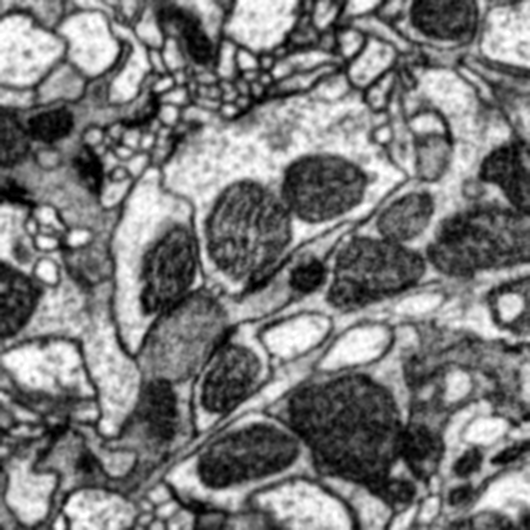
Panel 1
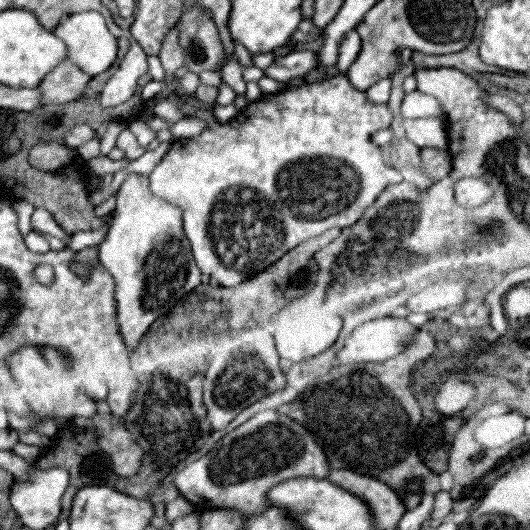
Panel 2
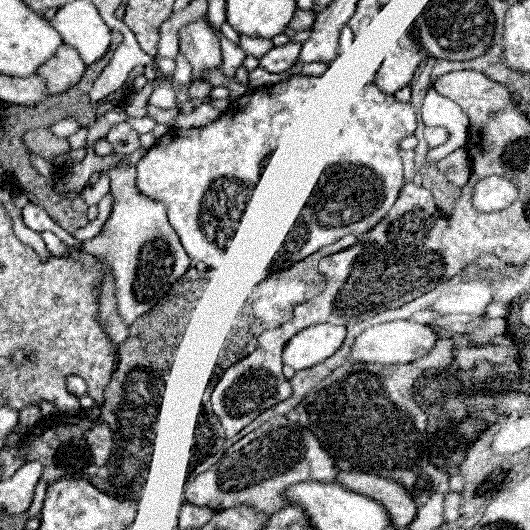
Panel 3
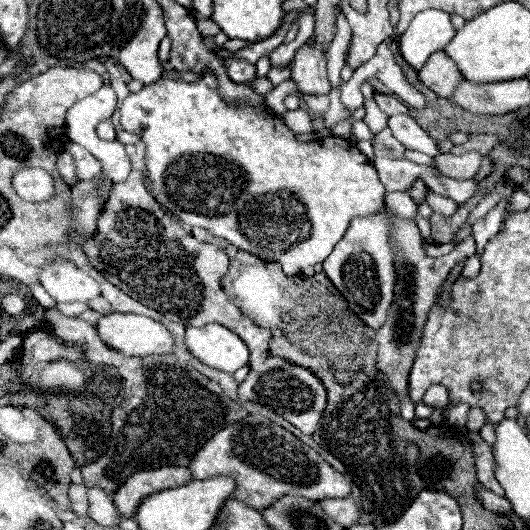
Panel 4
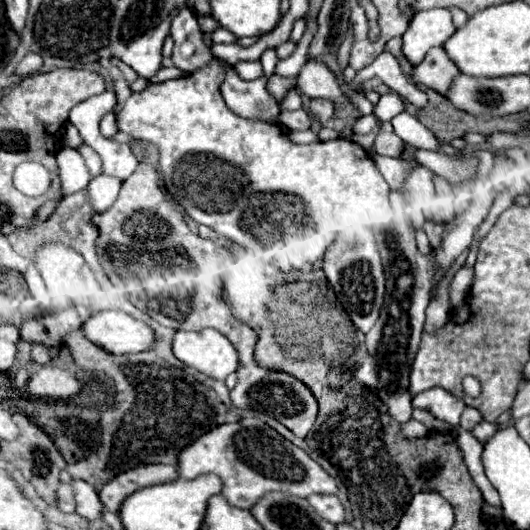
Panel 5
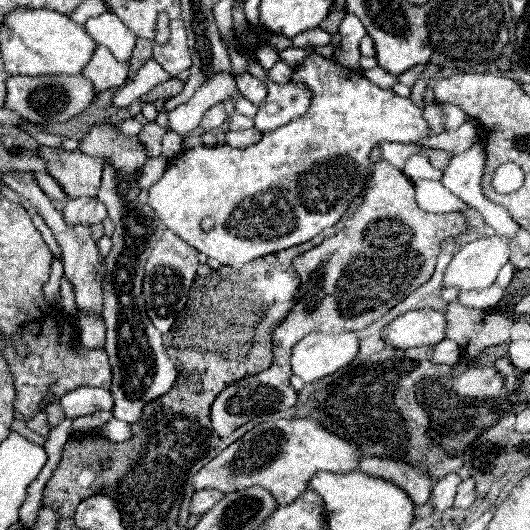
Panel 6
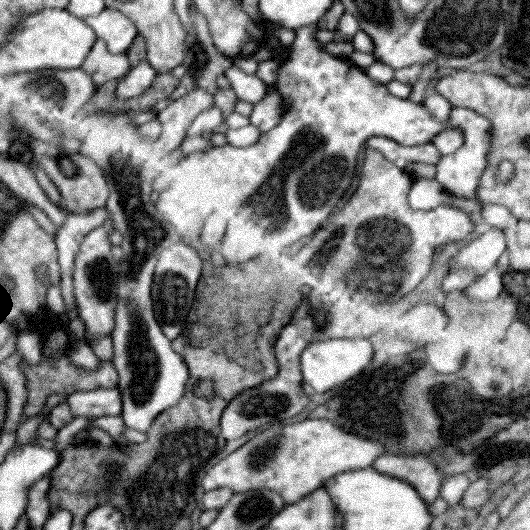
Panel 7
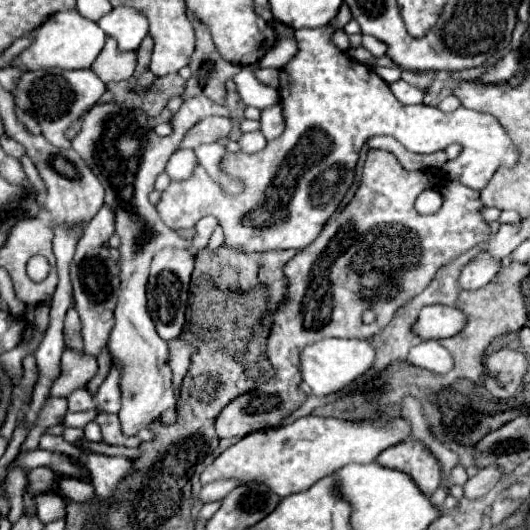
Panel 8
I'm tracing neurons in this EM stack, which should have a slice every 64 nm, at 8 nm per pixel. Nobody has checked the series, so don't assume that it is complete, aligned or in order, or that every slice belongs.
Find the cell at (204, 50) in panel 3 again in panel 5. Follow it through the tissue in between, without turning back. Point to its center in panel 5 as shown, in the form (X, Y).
(315, 80)

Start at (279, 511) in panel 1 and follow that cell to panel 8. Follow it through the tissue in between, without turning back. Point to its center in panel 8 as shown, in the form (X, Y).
(386, 504)

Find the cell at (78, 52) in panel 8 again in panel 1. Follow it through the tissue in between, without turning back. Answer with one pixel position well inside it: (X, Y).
(17, 52)

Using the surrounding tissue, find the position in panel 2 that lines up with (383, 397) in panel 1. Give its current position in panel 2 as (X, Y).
(388, 396)

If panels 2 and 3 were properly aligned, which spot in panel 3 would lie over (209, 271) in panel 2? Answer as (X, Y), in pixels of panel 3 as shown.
(196, 261)

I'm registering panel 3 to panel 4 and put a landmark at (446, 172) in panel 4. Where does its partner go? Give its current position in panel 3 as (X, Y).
(71, 166)

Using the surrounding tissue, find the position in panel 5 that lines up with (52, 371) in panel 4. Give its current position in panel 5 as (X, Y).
(47, 373)

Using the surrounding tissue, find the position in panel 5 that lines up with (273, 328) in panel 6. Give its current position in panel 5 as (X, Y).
(251, 330)

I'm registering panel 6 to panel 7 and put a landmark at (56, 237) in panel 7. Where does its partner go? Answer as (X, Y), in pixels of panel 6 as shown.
(50, 234)

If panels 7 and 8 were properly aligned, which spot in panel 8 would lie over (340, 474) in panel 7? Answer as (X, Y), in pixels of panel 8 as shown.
(334, 471)

